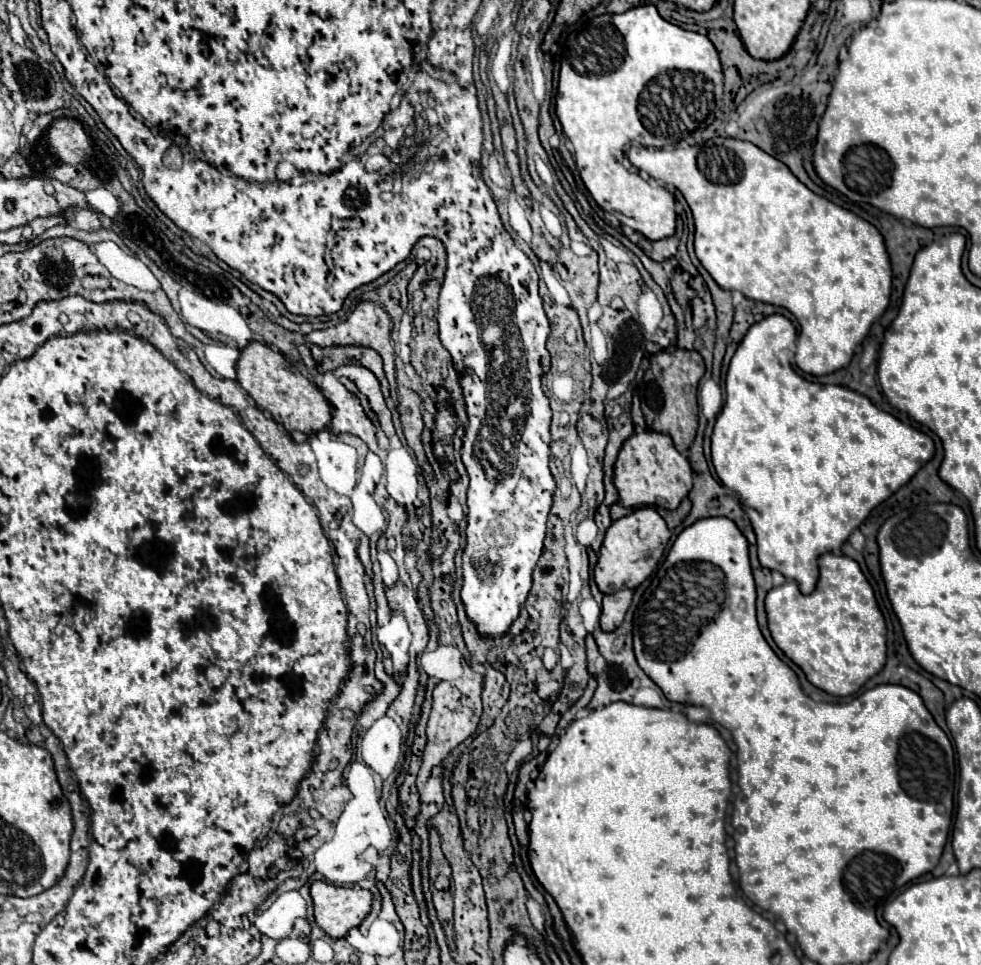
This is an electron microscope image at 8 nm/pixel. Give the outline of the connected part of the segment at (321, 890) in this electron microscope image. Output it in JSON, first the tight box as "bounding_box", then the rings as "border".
{"bounding_box":[310,881,372,937],"border":[[[326,881],[310,885],[314,901],[314,919],[330,937],[344,937],[352,927],[358,927],[370,913],[372,895],[366,889],[340,887]]]}

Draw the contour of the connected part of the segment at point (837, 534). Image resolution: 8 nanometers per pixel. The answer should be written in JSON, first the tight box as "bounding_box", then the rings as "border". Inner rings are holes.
{"bounding_box":[710,315,934,595],"border":[[[784,315],[764,317],[762,321],[754,323],[748,329],[748,333],[740,341],[740,345],[738,345],[738,349],[736,349],[732,361],[730,361],[728,373],[726,373],[726,401],[724,401],[722,413],[716,419],[716,425],[714,425],[714,431],[712,431],[710,449],[712,449],[712,465],[716,469],[718,479],[722,481],[722,485],[726,485],[730,491],[734,491],[738,495],[738,499],[742,503],[742,509],[746,511],[746,515],[748,515],[748,519],[752,523],[752,529],[756,533],[760,565],[770,569],[770,571],[782,573],[786,579],[796,581],[800,591],[804,595],[808,595],[808,593],[814,591],[814,585],[818,581],[818,563],[816,563],[818,555],[842,547],[842,543],[848,539],[848,535],[854,529],[858,529],[858,525],[868,517],[868,513],[878,503],[882,503],[892,493],[896,493],[902,485],[906,485],[912,479],[912,475],[926,461],[930,461],[930,457],[934,453],[934,443],[932,443],[932,439],[926,433],[922,433],[922,431],[918,431],[918,429],[914,429],[910,425],[904,425],[902,421],[898,421],[890,413],[874,407],[872,401],[868,397],[860,395],[860,393],[854,393],[854,391],[850,391],[846,387],[840,387],[840,385],[810,383],[804,377],[800,377],[790,365],[790,355],[792,355],[794,347],[796,347],[796,329]]]}

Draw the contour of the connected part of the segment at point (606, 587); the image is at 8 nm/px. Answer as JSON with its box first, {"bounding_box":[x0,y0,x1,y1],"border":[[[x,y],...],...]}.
{"bounding_box":[594,509,670,595],"border":[[[636,509],[626,517],[614,521],[604,537],[604,543],[598,551],[598,565],[594,567],[594,581],[604,595],[612,595],[620,589],[636,589],[658,565],[668,545],[670,531],[664,519],[652,509]]]}

